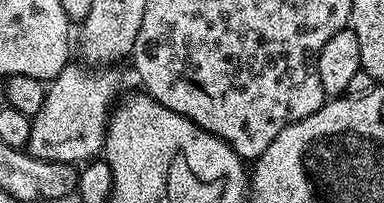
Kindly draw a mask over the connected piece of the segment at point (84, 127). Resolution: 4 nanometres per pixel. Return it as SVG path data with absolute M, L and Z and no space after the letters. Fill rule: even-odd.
M80 61L69 62L56 79L47 84L42 109L31 116L27 154L47 163L84 165L105 150L104 134L110 131L112 102L120 91L116 69L97 69Z

